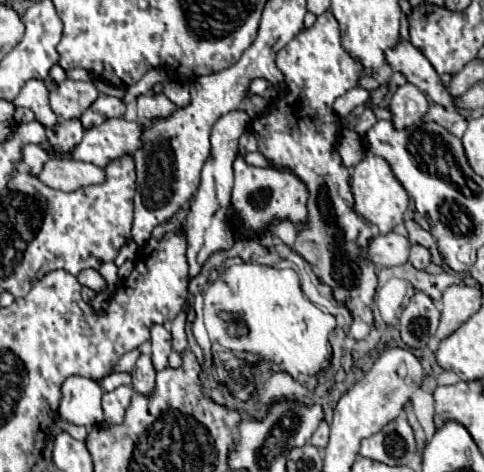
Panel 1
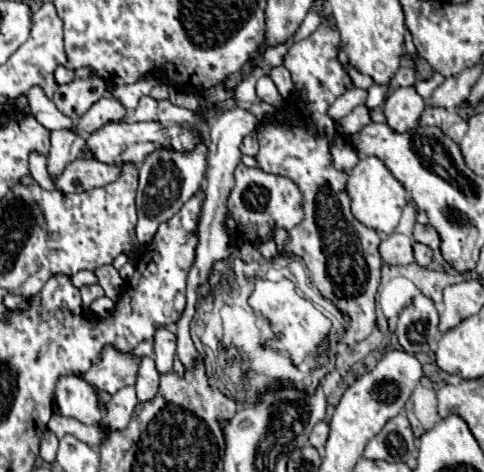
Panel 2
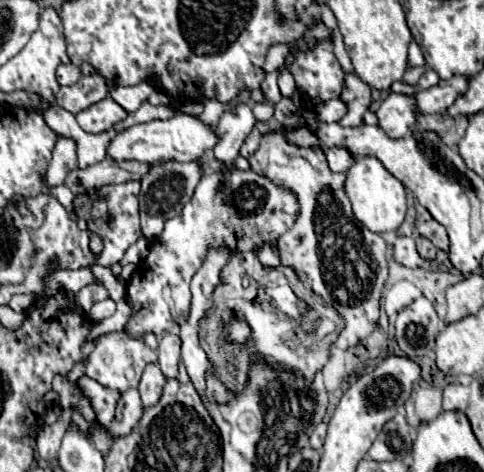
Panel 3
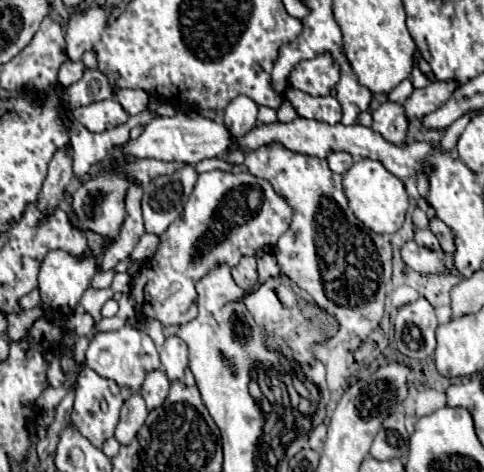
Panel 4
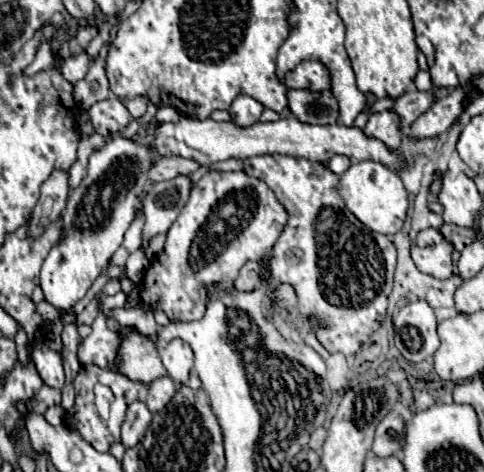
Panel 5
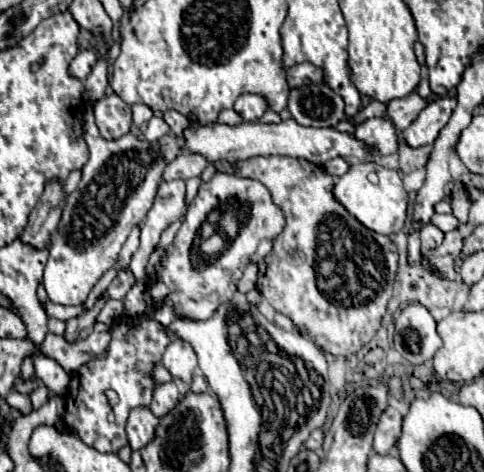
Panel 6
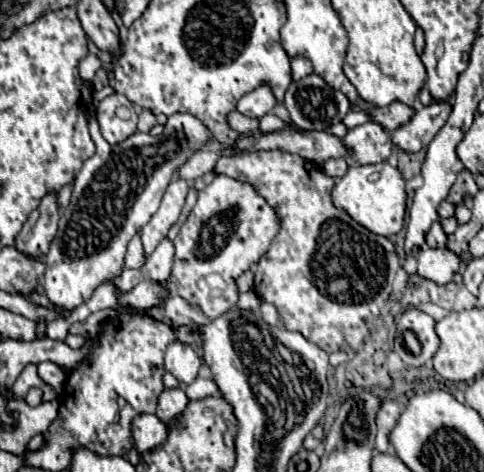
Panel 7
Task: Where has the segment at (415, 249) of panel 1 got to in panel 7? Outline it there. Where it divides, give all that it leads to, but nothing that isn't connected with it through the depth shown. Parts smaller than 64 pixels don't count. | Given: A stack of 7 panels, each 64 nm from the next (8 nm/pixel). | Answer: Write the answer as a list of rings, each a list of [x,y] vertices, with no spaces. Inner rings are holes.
[[[434,222],[434,224],[430,226],[430,230],[426,232],[426,244],[428,244],[430,248],[444,248],[444,244],[446,244],[446,234],[444,234],[444,230],[442,230],[442,226],[440,226],[438,222]]]

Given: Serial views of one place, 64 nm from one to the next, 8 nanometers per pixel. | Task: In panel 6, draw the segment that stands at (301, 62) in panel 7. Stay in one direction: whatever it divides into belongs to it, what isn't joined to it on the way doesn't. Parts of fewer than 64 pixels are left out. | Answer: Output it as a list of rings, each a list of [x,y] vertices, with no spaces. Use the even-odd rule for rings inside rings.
[[[302,62],[286,70],[286,80],[290,88],[300,88],[306,84],[324,84],[324,72],[310,62]]]

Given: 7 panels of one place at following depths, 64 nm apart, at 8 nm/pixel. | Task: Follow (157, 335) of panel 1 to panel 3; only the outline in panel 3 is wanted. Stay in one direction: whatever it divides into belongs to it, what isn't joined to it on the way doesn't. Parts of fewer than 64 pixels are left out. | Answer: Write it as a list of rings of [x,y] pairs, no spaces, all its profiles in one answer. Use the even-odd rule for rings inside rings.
[[[164,334],[158,342],[158,366],[166,378],[176,378],[180,364],[180,338],[176,334]]]

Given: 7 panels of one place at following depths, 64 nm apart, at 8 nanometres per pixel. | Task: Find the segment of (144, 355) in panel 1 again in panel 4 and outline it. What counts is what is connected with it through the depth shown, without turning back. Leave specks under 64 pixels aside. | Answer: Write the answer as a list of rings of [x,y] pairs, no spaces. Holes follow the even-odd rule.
[[[150,370],[146,374],[140,394],[142,394],[148,410],[158,408],[164,402],[164,396],[168,396],[168,384],[170,384],[170,380],[164,376],[162,370]]]

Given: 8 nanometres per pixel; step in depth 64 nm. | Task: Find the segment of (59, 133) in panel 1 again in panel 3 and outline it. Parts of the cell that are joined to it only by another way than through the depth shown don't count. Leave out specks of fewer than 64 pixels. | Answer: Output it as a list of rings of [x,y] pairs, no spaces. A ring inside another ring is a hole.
[[[58,136],[52,160],[46,168],[46,184],[48,186],[60,186],[64,182],[64,176],[76,166],[76,142],[66,136]]]

